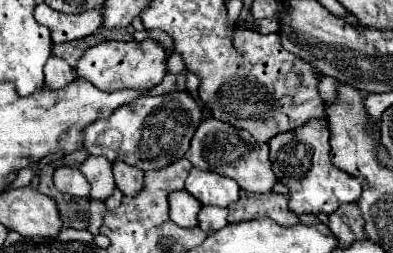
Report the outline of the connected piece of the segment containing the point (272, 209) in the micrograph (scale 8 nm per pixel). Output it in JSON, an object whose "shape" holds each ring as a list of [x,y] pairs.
{"shape":[[[240,192],[238,204],[228,206],[228,222],[242,222],[242,220],[254,220],[254,218],[272,218],[278,224],[290,226],[298,224],[298,216],[290,212],[288,208],[288,198],[282,194],[250,194],[250,192]]]}

